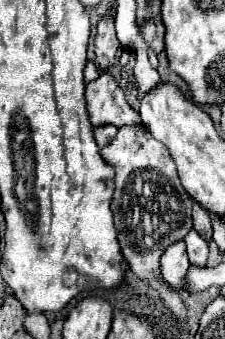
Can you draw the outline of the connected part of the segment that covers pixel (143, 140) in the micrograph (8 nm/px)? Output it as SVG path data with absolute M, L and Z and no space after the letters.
M121 126L117 136L101 150L101 156L107 164L115 168L115 196L111 210L115 214L115 226L119 232L121 252L129 268L145 280L157 294L163 304L179 318L185 320L187 308L179 292L165 286L165 280L159 274L159 258L163 250L187 236L193 228L189 196L181 190L177 182L177 172L173 170L173 160L161 142L157 142L147 128L143 126Z

